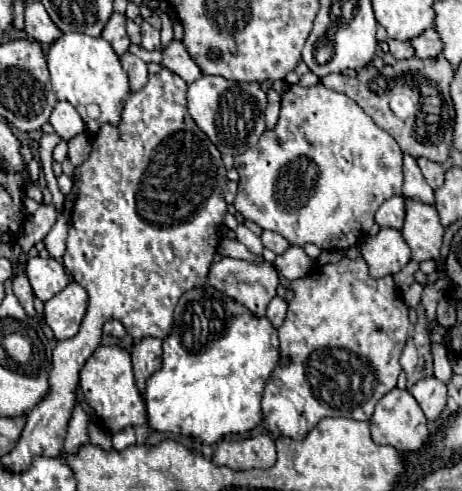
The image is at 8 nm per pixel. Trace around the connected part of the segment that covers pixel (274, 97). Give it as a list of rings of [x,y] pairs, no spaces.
[[[268,89],[268,107],[266,107],[266,131],[272,131],[272,127],[278,123],[280,113],[280,93],[274,89]]]

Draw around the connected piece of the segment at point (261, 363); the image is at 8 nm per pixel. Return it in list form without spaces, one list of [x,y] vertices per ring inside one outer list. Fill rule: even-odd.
[[[210,283],[186,291],[174,311],[174,327],[164,339],[164,365],[146,383],[146,411],[152,429],[196,437],[202,443],[216,443],[230,433],[246,433],[262,419],[262,391],[272,371],[284,365],[276,327],[266,317],[254,317],[242,303],[216,291]]]

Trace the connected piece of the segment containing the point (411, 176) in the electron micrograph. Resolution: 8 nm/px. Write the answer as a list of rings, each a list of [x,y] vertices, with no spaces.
[[[404,155],[404,189],[406,199],[416,199],[420,203],[434,205],[434,189],[426,183],[416,159],[410,155]]]

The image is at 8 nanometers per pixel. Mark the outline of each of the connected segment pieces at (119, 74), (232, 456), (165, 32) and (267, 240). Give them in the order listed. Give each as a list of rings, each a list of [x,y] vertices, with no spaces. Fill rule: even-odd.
[[[64,33],[60,35],[48,49],[48,69],[52,77],[52,89],[60,101],[68,101],[76,107],[86,127],[92,133],[98,133],[100,125],[120,121],[120,111],[130,95],[128,91],[128,75],[124,73],[118,55],[102,37],[90,37],[84,33]],[[88,105],[96,105],[100,109],[100,117],[88,117]]]
[[[268,433],[240,441],[220,441],[216,445],[212,461],[216,465],[230,467],[234,471],[244,469],[268,469],[276,463],[274,439]]]
[[[162,13],[160,15],[160,19],[162,21],[162,49],[172,41],[172,21],[170,21],[170,17],[168,17],[168,13]]]
[[[264,231],[262,233],[262,243],[264,243],[264,247],[272,249],[276,255],[284,253],[290,247],[290,243],[280,233],[274,233],[274,231]]]

